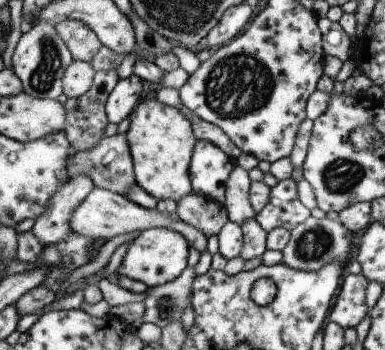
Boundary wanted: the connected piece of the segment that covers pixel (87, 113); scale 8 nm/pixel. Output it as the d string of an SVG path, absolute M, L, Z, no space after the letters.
M115 69L94 72L89 90L62 104L65 113L62 131L68 138L71 154L89 150L100 141L101 129L108 122L104 104L117 80Z

